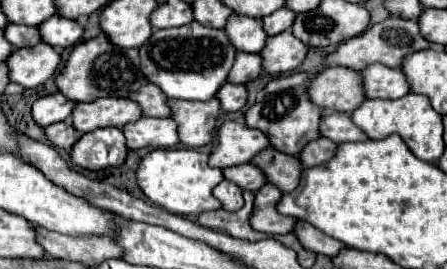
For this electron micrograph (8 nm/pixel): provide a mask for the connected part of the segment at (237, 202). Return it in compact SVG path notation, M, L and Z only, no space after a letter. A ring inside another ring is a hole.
M223 180L221 184L217 184L217 188L213 190L213 196L221 202L223 210L227 212L235 212L243 206L243 196L241 196L241 188L237 184L231 184L227 180Z

